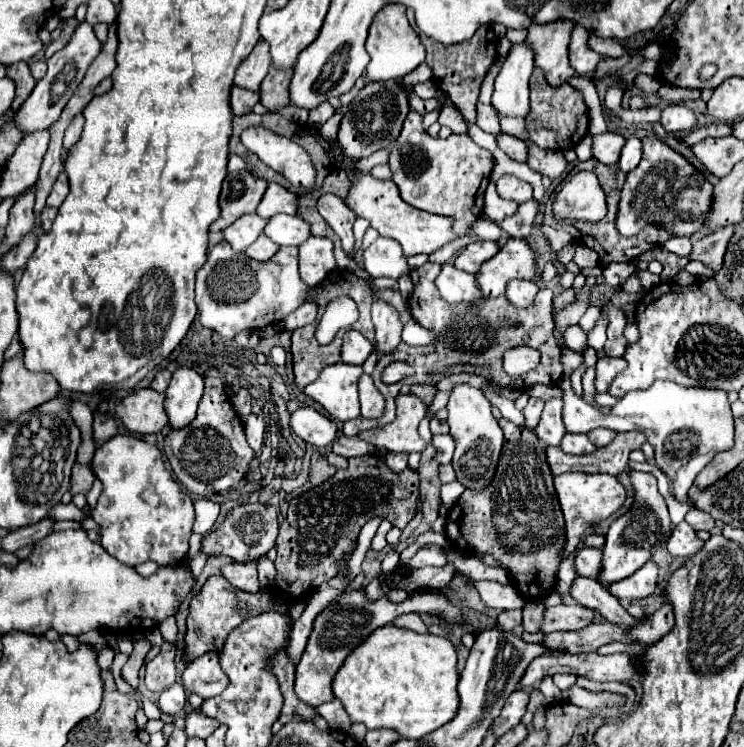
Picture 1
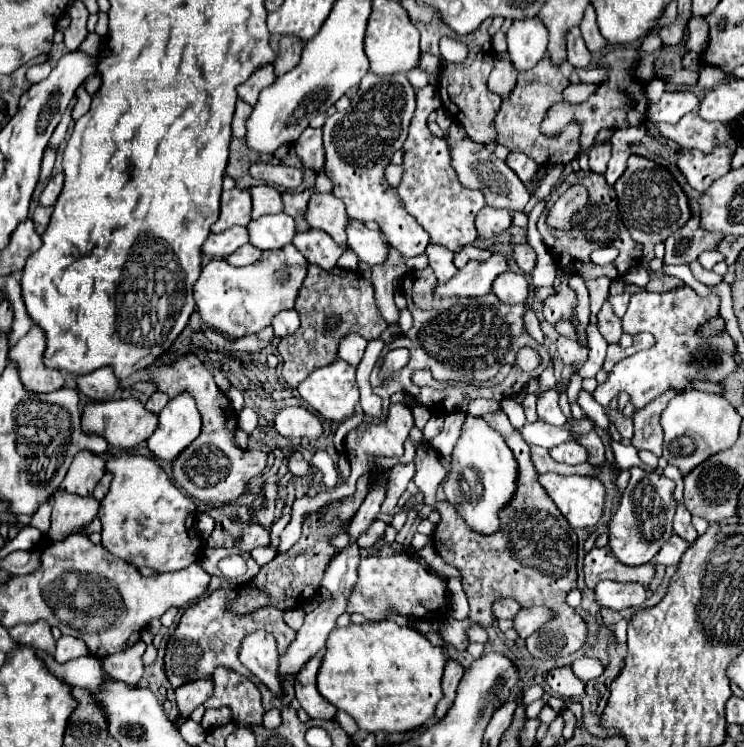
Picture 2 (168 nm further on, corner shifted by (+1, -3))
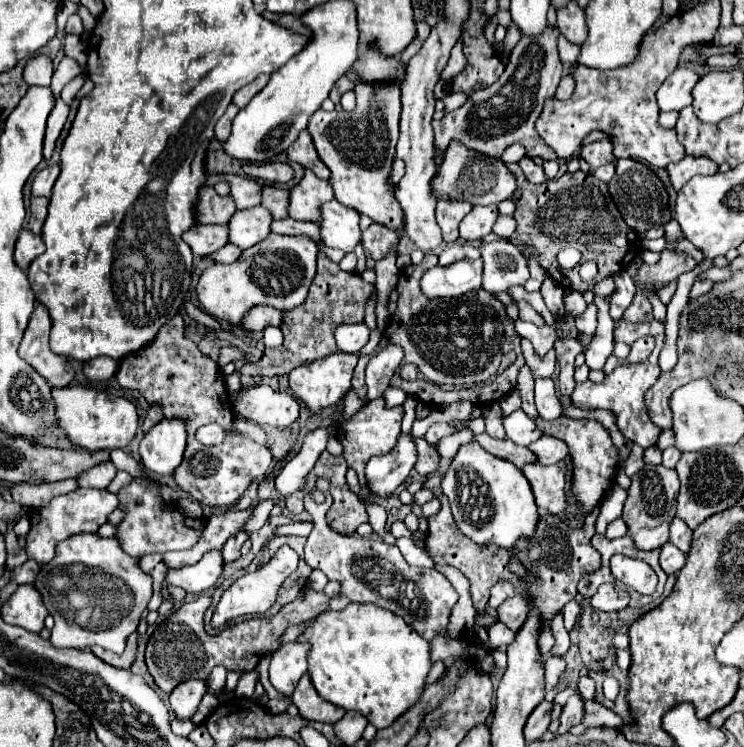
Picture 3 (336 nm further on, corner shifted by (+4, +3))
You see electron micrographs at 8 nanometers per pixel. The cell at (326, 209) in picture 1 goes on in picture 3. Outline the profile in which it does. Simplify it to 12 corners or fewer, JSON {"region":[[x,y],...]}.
{"region":[[304,169],[290,189],[288,215],[320,221],[320,205],[334,199],[330,183]]}

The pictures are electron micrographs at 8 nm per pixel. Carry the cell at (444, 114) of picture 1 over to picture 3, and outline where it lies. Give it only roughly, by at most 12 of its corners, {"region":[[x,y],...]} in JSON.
{"region":[[496,205],[474,207],[460,223],[460,239],[488,235],[498,217]]}

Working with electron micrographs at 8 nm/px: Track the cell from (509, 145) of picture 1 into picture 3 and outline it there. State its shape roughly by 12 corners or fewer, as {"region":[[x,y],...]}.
{"region":[[530,157],[520,161],[520,167],[530,183],[546,183],[544,169]]}

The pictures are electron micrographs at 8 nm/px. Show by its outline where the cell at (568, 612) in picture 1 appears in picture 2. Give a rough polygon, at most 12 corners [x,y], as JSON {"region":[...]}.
{"region":[[547,607],[521,609],[515,631],[521,639],[539,631],[553,611]]}

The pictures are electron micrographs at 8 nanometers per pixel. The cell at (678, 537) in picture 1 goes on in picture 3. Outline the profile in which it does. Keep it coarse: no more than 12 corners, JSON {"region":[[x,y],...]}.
{"region":[[672,543],[662,547],[660,567],[674,575],[684,567],[686,555]]}

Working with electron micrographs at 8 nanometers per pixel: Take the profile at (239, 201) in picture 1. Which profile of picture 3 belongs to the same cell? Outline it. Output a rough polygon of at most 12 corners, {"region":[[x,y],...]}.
{"region":[[202,187],[196,223],[226,225],[236,205],[214,187]]}

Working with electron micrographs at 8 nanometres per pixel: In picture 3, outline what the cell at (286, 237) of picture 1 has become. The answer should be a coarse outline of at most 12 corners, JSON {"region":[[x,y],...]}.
{"region":[[260,205],[228,221],[230,243],[248,249],[268,237],[270,211]]}

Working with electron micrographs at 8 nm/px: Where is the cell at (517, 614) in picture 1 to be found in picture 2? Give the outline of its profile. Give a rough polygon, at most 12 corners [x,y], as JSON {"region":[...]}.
{"region":[[513,599],[493,603],[493,615],[513,619],[521,607]]}

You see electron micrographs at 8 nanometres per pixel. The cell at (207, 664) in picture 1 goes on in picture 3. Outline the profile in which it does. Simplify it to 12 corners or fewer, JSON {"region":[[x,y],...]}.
{"region":[[198,679],[180,683],[170,693],[178,719],[196,713],[204,693]]}

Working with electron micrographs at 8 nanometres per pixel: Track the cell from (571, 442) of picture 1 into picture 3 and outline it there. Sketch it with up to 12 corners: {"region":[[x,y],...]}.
{"region":[[542,435],[528,449],[536,463],[554,465],[568,455],[566,443]]}

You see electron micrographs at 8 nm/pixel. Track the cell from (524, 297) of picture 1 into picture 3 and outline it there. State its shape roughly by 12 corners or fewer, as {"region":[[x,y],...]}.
{"region":[[510,241],[482,243],[482,289],[506,291],[530,277]]}

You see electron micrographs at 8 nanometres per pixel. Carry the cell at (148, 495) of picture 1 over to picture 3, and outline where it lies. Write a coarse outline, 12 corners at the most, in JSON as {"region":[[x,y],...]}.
{"region":[[134,479],[116,539],[132,557],[190,549],[204,521]]}

